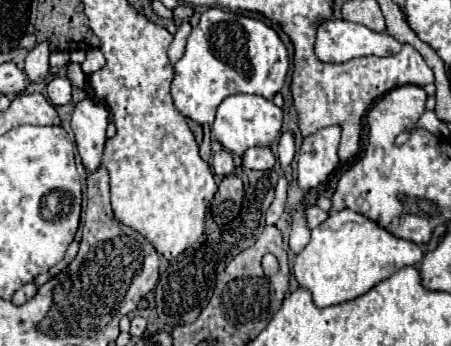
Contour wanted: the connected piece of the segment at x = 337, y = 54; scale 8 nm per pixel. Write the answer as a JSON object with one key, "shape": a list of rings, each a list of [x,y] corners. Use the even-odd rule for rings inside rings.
{"shape":[[[326,19],[318,25],[316,29],[316,43],[314,43],[314,53],[316,57],[325,63],[343,63],[354,59],[354,57],[364,57],[364,55],[396,55],[400,51],[400,43],[390,37],[388,33],[376,33],[364,25],[350,23],[344,19]]]}

